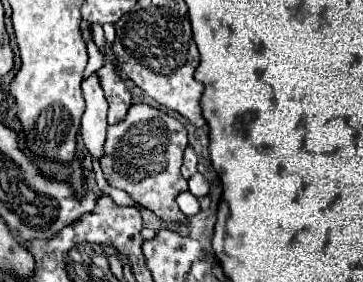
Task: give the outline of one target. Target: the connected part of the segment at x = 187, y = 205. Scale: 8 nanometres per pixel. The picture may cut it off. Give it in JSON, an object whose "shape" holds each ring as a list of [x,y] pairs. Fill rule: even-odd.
{"shape":[[[189,190],[179,192],[179,196],[177,196],[177,204],[179,204],[181,212],[183,212],[183,214],[187,214],[187,216],[193,216],[193,214],[197,214],[197,212],[199,212],[197,198],[195,198]]]}

